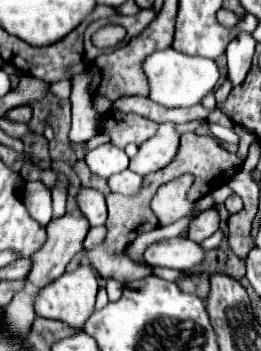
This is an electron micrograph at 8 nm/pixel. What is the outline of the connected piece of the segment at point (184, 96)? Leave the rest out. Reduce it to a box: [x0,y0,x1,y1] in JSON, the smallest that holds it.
[143,48,219,108]

